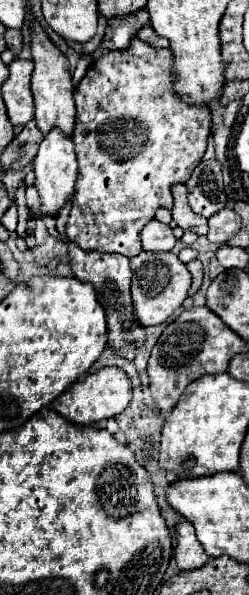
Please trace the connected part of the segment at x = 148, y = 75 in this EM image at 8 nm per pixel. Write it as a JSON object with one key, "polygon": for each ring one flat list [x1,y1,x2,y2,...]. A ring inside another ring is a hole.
{"polygon":[[133,37,127,49,109,51,101,59,93,61,87,75,75,87,77,123,73,143,77,149,79,177,65,235,83,251,135,257,141,251,139,233,143,225,155,217,159,207,173,207,171,187,175,183,187,183,193,169,203,159,211,133,211,117,205,107,185,105,175,97,171,61,173,57,169,49,155,49]]}

